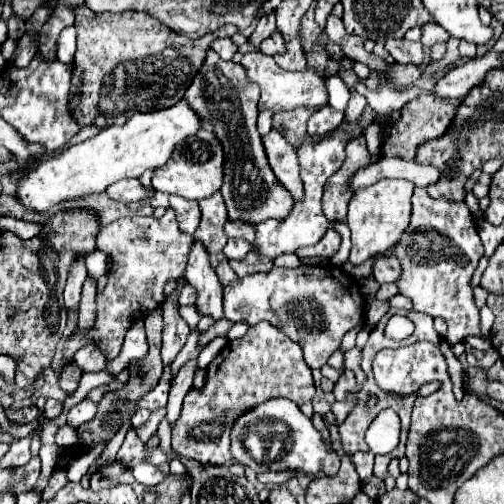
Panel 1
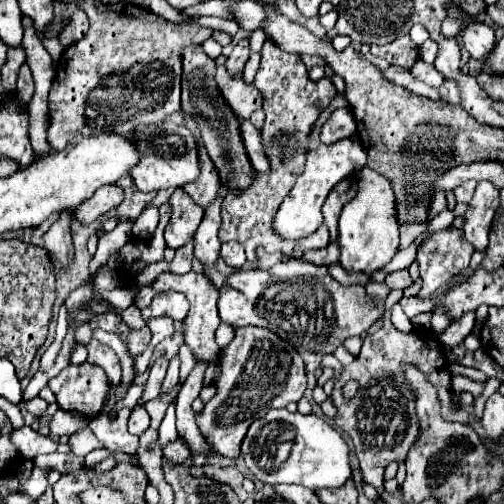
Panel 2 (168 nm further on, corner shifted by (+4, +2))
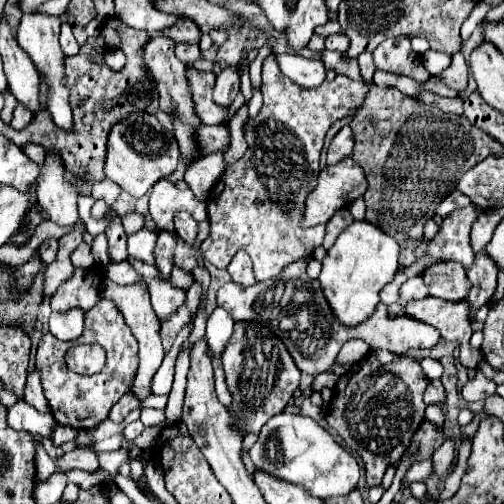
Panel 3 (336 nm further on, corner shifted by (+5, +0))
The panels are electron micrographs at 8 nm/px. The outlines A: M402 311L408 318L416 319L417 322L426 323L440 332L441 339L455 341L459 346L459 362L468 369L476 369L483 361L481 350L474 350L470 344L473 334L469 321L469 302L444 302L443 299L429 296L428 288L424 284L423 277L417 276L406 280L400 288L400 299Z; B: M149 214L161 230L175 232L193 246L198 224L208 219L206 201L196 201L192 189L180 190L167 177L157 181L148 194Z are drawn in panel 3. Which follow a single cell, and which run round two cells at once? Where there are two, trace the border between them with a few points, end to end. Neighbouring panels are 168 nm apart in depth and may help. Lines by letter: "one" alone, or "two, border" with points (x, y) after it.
A: two, border (429, 296), (415, 299), (401, 303)
B: two, border (198, 223), (186, 210), (179, 209), (172, 216), (175, 231)

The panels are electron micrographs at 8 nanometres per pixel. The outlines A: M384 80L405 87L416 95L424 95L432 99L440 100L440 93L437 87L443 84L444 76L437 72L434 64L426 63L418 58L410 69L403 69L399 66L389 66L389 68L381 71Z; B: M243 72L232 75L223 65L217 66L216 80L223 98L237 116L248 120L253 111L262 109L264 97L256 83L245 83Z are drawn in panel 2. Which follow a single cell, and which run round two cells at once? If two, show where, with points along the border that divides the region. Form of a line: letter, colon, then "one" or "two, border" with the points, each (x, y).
A: two, border (407, 70), (417, 79), (436, 88)
B: one

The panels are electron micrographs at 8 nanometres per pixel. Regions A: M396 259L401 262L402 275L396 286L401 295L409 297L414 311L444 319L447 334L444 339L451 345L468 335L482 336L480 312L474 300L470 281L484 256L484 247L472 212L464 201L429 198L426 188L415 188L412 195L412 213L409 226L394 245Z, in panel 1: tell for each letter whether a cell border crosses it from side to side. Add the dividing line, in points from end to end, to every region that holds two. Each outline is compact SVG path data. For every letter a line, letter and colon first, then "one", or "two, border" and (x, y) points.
A: one

